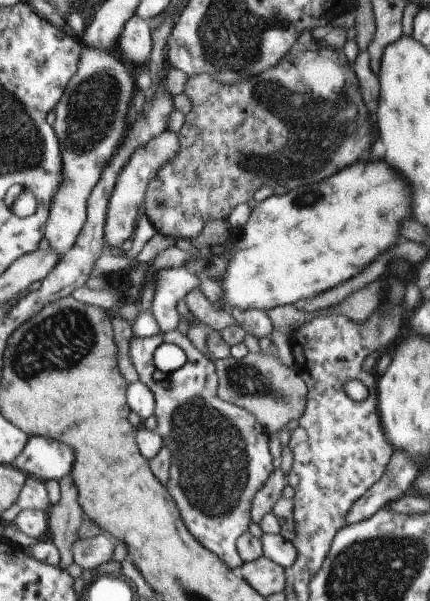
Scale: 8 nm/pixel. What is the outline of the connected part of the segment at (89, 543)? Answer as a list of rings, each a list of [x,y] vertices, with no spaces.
[[[107,531],[97,537],[77,539],[72,546],[74,562],[82,569],[95,573],[95,568],[99,568],[103,562],[109,562],[112,554],[115,554],[118,541]]]

